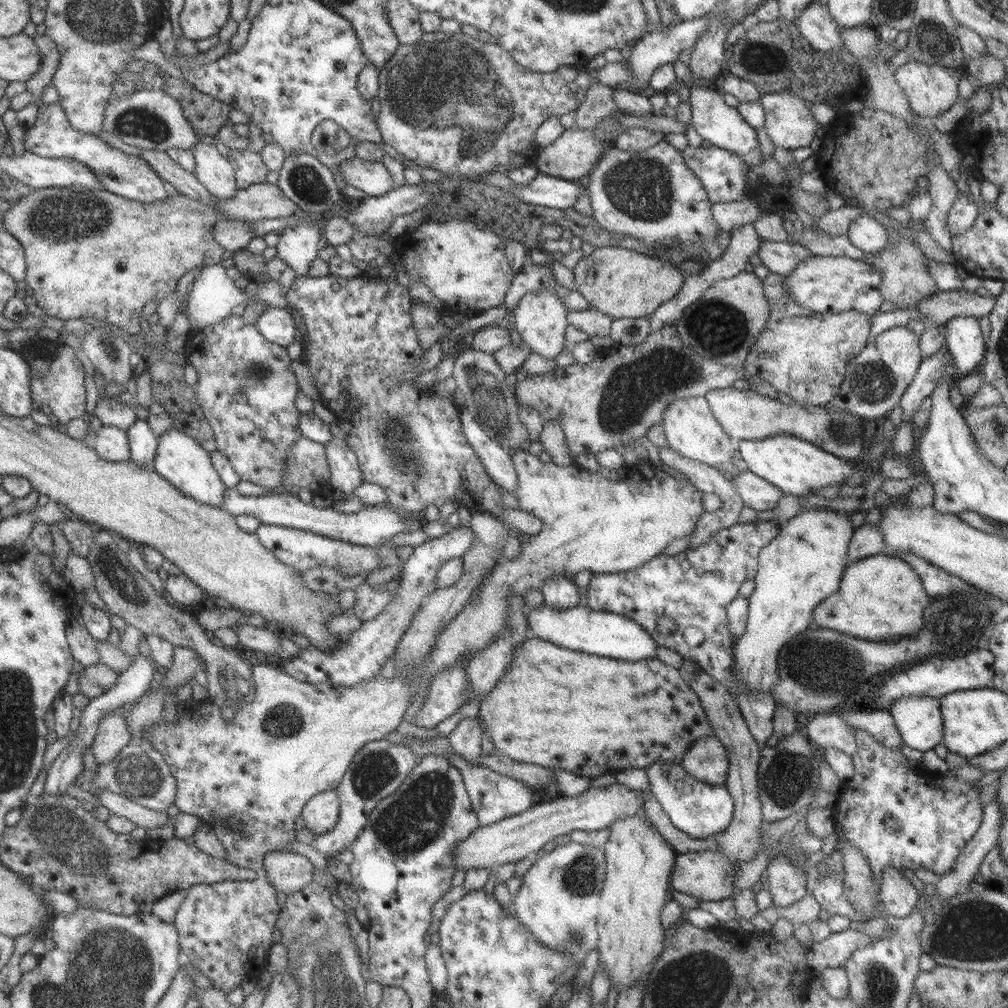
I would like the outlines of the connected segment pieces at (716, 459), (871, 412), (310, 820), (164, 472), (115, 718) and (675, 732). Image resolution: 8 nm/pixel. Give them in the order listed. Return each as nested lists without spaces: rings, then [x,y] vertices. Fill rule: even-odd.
[[[689,396],[674,400],[664,410],[661,424],[667,447],[685,458],[701,462],[709,467],[730,462],[733,452],[737,449],[736,442],[725,434],[725,431],[712,415],[704,396]]]
[[[904,324],[881,332],[849,361],[838,394],[830,400],[830,406],[856,414],[862,419],[885,417],[898,404],[903,391],[915,376],[921,359],[918,344],[919,338]]]
[[[325,790],[314,794],[303,806],[300,814],[305,821],[305,828],[314,835],[330,832],[338,820],[339,804],[334,790]]]
[[[177,430],[165,431],[156,439],[157,446],[152,462],[153,471],[197,502],[220,507],[222,492],[226,487],[213,470],[208,451],[202,448],[194,438],[189,438]]]
[[[127,702],[123,706],[113,708],[111,712],[103,714],[103,718],[99,720],[94,742],[90,746],[95,762],[110,761],[123,746],[131,742],[125,717],[129,709],[133,709],[133,704],[134,702]]]
[[[529,636],[525,642],[522,642],[514,650],[513,660],[511,665],[509,665],[509,669],[504,672],[503,677],[497,681],[495,687],[489,690],[487,696],[484,696],[481,705],[479,705],[476,719],[477,722],[484,724],[483,728],[485,728],[486,735],[492,740],[494,749],[499,750],[501,754],[505,754],[511,760],[528,762],[549,769],[562,768],[577,776],[589,777],[590,779],[605,773],[614,774],[629,766],[631,768],[646,768],[649,763],[658,760],[679,763],[682,761],[687,747],[691,747],[693,742],[701,739],[701,737],[707,737],[712,730],[710,722],[707,721],[704,711],[700,706],[700,701],[695,693],[693,693],[693,690],[689,688],[687,680],[680,676],[677,669],[666,666],[657,657],[628,661],[595,656],[561,648],[533,636]]]

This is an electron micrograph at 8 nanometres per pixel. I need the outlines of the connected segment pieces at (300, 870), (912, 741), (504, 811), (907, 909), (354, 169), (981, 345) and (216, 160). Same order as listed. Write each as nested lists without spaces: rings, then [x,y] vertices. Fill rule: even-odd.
[[[271,851],[262,858],[262,872],[275,892],[288,895],[312,881],[314,867],[299,853]]]
[[[913,695],[897,698],[888,712],[901,736],[901,742],[909,749],[923,753],[942,742],[939,699]]]
[[[455,753],[451,754],[451,756],[446,754],[445,757],[461,773],[466,793],[471,802],[471,809],[477,815],[479,827],[491,825],[493,822],[520,814],[528,810],[531,804],[536,804],[537,794],[535,788],[524,784],[520,780],[513,780],[513,778],[497,774],[488,768],[470,765],[467,761],[461,759],[460,756],[456,756]]]
[[[885,867],[878,880],[879,899],[888,914],[897,918],[909,914],[917,902],[917,890],[900,869]]]
[[[355,156],[338,165],[340,178],[347,186],[364,192],[366,196],[382,196],[393,190],[389,172],[381,161],[367,161]]]
[[[967,315],[950,318],[949,322],[945,323],[944,340],[958,372],[975,372],[985,352],[985,340],[977,319]]]
[[[197,141],[190,150],[194,158],[192,175],[213,197],[231,198],[237,192],[231,163],[221,156],[213,144]]]

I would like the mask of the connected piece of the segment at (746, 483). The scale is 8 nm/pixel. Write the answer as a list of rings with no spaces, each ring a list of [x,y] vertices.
[[[747,469],[741,470],[737,476],[733,476],[730,480],[744,506],[748,506],[754,511],[773,510],[784,495],[776,486],[749,473]]]

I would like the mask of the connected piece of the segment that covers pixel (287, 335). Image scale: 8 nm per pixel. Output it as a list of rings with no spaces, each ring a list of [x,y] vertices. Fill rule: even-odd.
[[[279,307],[265,309],[254,324],[262,338],[283,348],[293,343],[295,324],[291,313]]]

